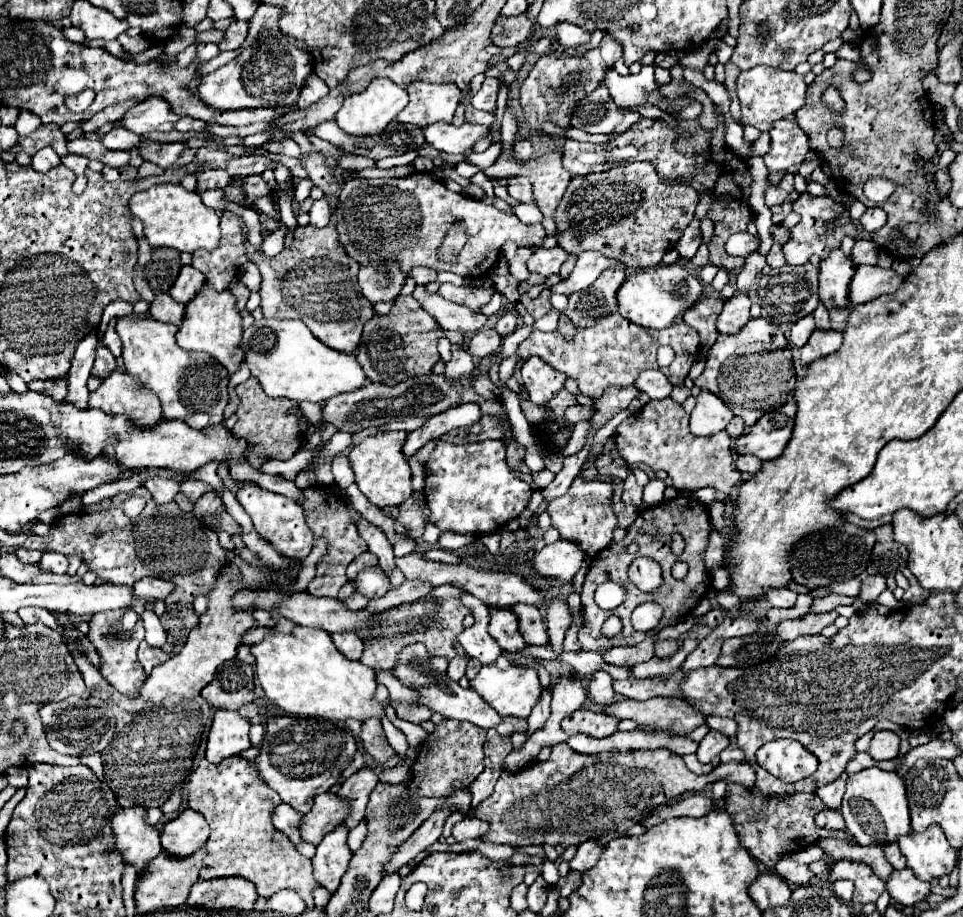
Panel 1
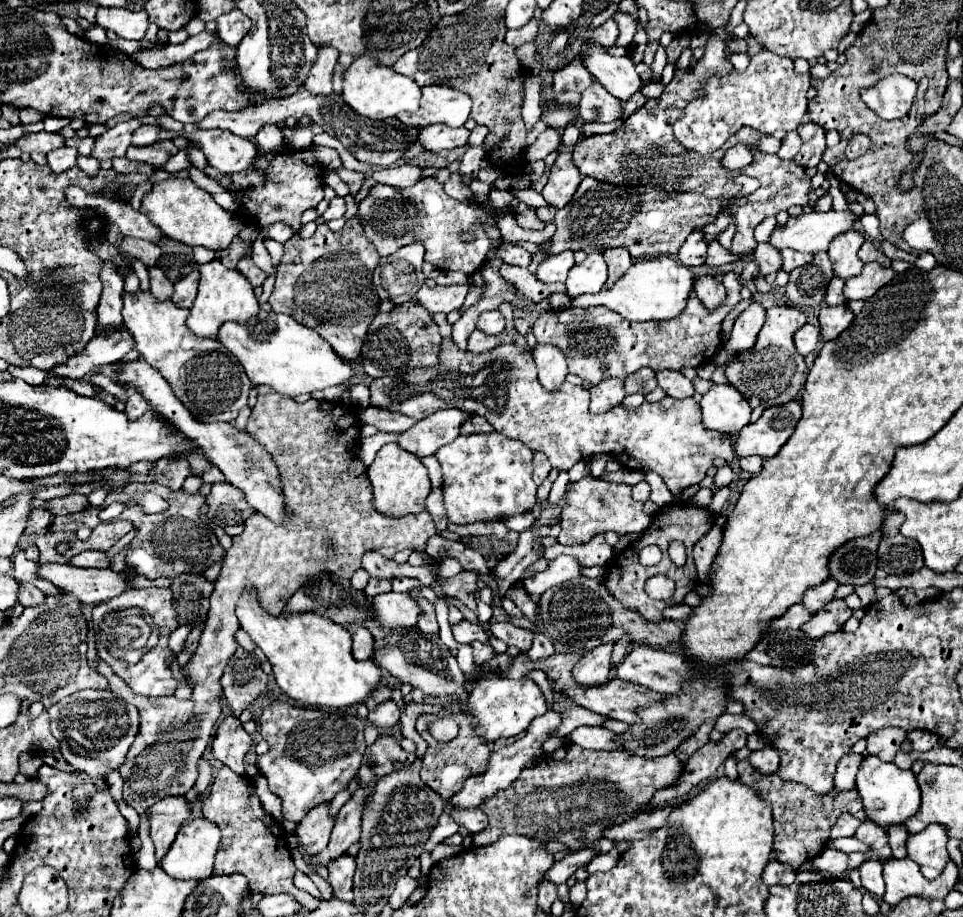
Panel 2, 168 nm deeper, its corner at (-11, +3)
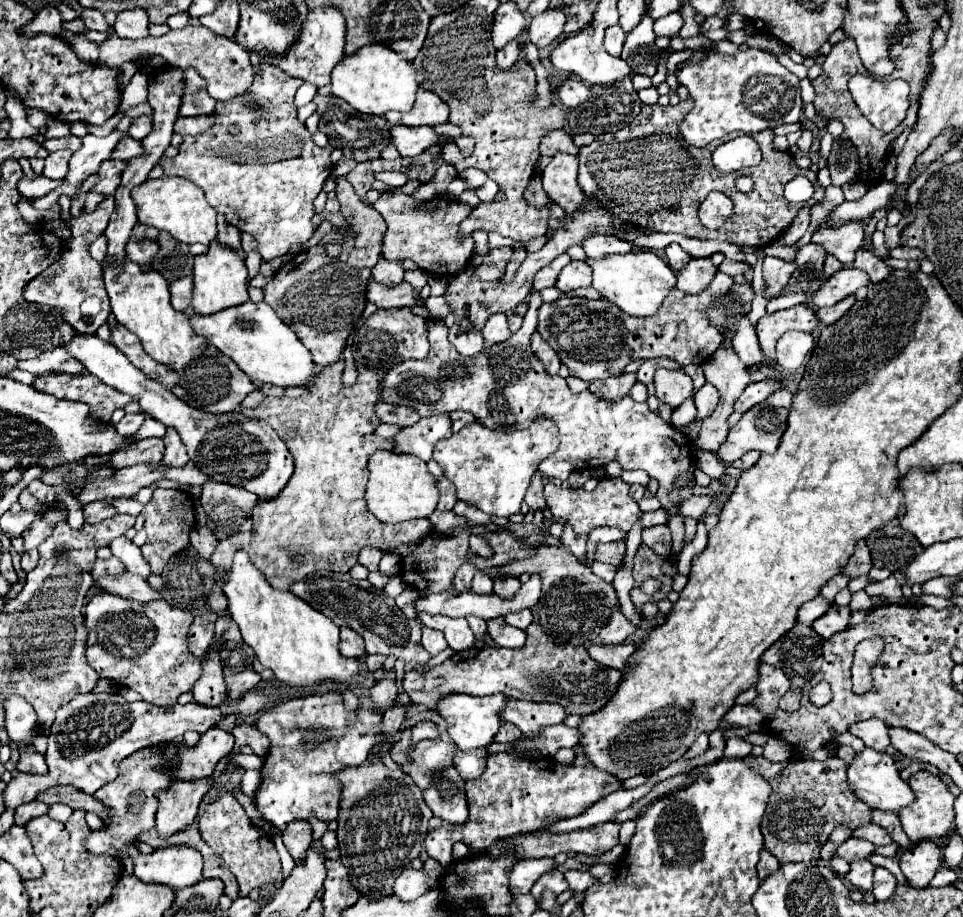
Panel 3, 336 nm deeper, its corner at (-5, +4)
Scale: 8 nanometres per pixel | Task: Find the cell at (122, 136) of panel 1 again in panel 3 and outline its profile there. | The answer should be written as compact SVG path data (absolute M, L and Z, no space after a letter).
M138 116L138 118L132 118L132 126L128 130L128 134L136 140L142 140L152 128L152 116Z

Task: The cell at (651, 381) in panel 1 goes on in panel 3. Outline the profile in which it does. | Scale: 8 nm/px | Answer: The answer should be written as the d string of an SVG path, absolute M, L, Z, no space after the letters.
M660 368L654 374L654 386L656 386L656 398L674 410L694 394L692 378L682 370Z

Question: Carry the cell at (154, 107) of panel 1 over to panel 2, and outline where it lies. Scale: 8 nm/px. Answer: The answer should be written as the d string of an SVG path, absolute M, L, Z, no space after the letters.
M130 119L126 123L118 123L112 129L108 129L104 135L96 139L96 147L92 151L92 157L96 159L114 159L114 157L124 157L126 149L130 145L130 135L136 127L142 123L138 119Z

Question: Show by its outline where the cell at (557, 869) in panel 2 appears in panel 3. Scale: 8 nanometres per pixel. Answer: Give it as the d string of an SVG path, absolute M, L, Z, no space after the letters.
M554 858L520 860L514 868L510 868L510 892L514 892L514 896L528 894L532 884L550 870L554 870Z

